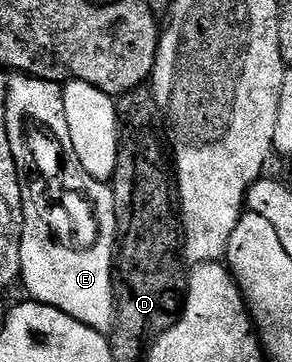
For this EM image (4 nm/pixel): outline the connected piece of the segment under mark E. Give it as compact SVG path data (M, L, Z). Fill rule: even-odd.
M91 181L88 197L93 205L94 212L102 223L102 240L98 250L94 254L69 254L69 252L43 252L32 244L32 239L22 236L22 273L20 275L21 285L26 285L26 290L35 302L42 302L45 306L56 308L84 324L88 324L93 330L98 330L104 335L109 335L114 328L114 276L112 267L114 265L114 240L118 237L116 228L116 204L112 201L112 190L109 185L101 182Z

